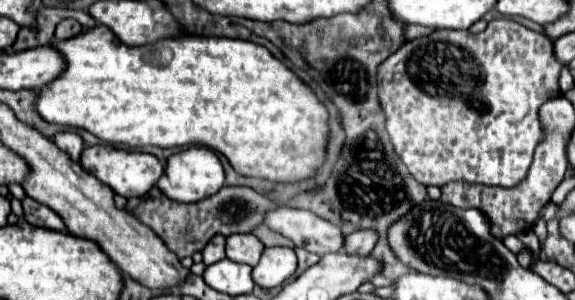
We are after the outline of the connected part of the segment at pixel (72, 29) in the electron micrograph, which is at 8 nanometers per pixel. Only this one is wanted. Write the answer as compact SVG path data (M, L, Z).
M63 20L61 24L57 24L55 40L69 40L71 36L79 36L79 32L83 32L83 28L75 20Z

